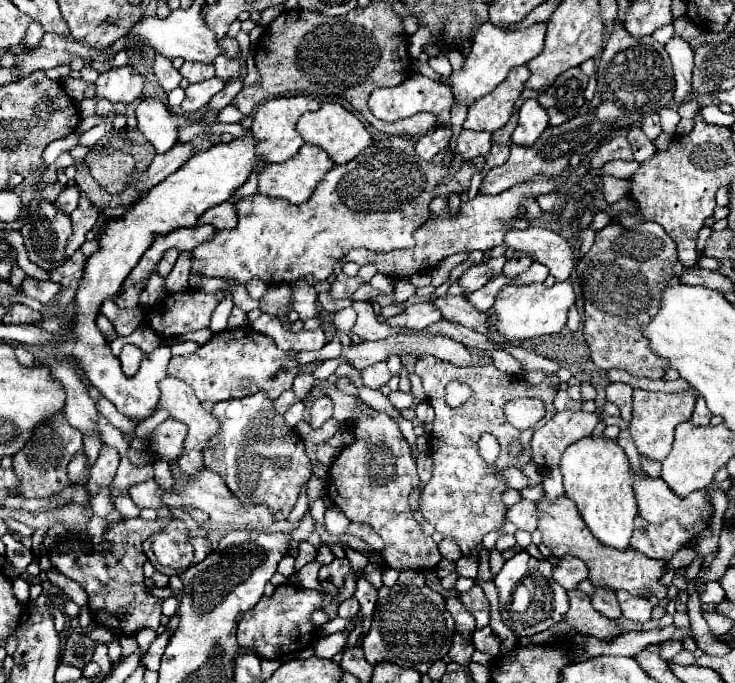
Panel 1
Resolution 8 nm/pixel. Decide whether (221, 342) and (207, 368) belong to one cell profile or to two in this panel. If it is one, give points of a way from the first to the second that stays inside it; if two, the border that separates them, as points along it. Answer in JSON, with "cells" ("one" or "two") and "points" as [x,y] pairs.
{"cells":"one","points":[[212,369]]}

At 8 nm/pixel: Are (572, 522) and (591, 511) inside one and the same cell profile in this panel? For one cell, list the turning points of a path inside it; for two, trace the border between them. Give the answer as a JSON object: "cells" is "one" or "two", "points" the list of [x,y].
{"cells":"two","points":[[565,494],[566,497],[569,497],[577,505],[582,519],[584,519],[588,529],[590,529],[599,542],[619,550],[626,549],[630,544]]}

